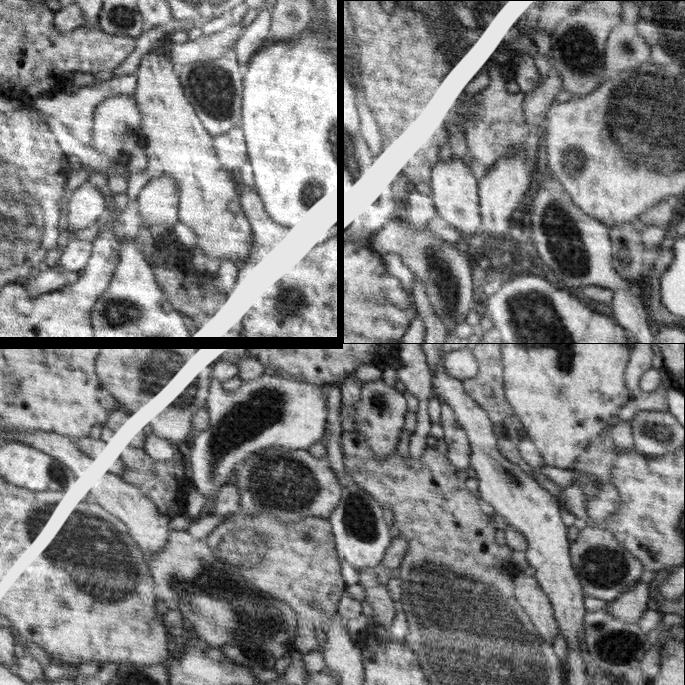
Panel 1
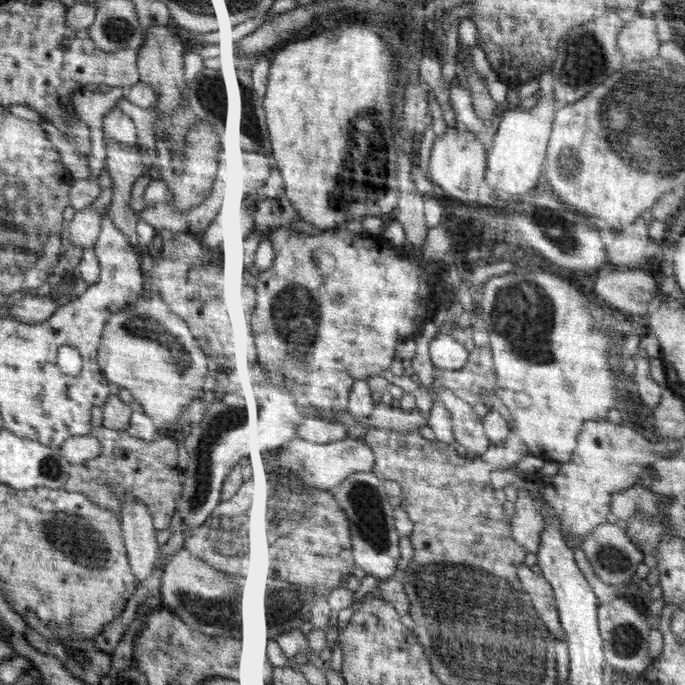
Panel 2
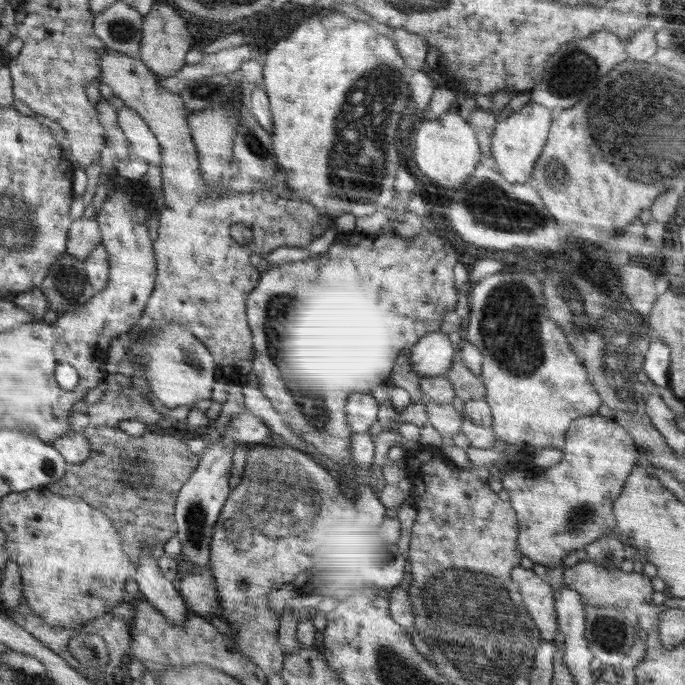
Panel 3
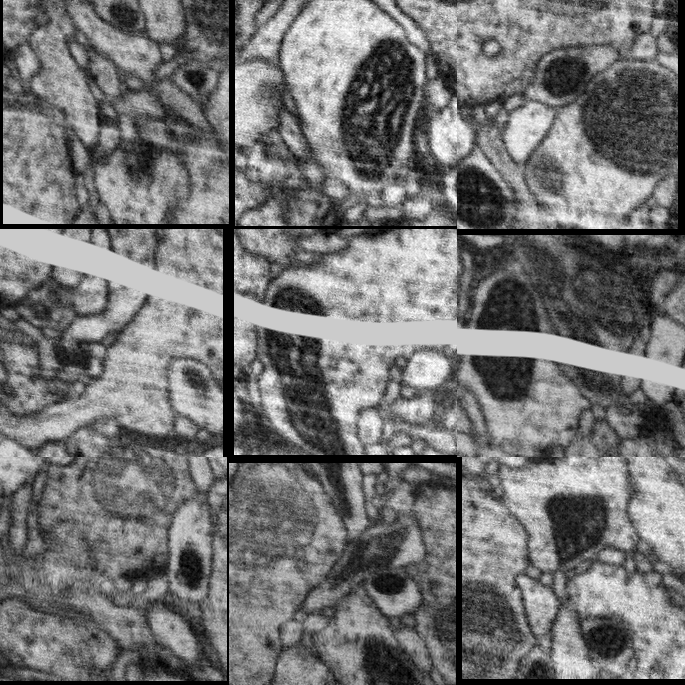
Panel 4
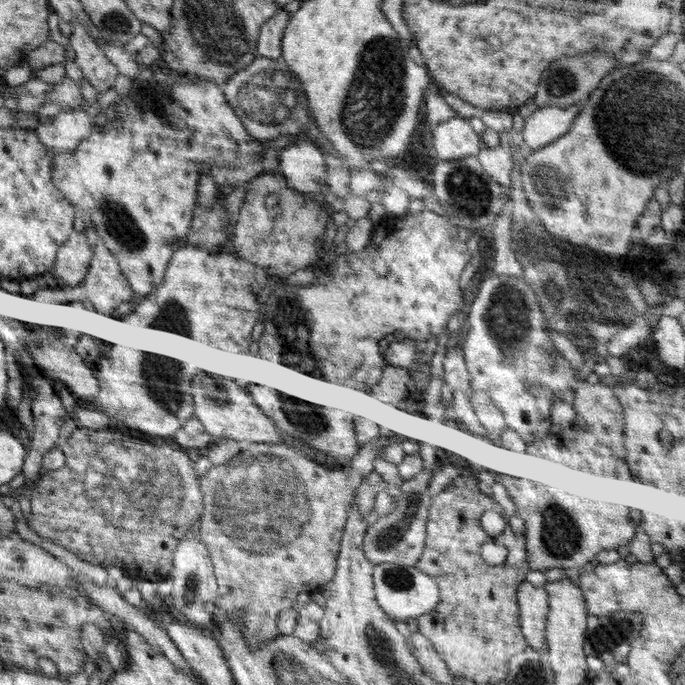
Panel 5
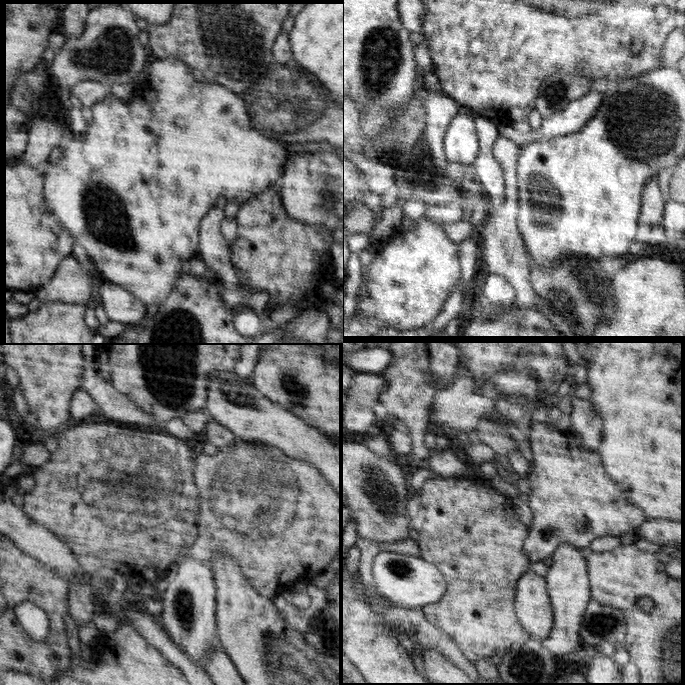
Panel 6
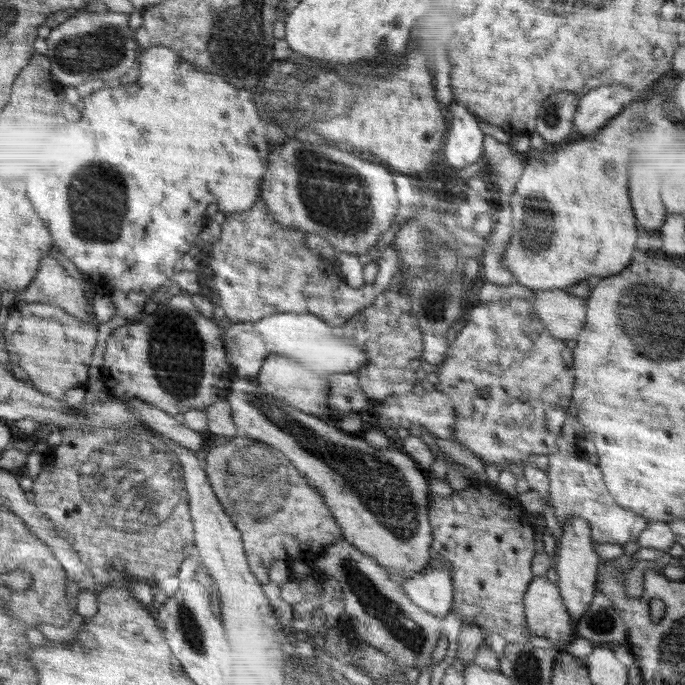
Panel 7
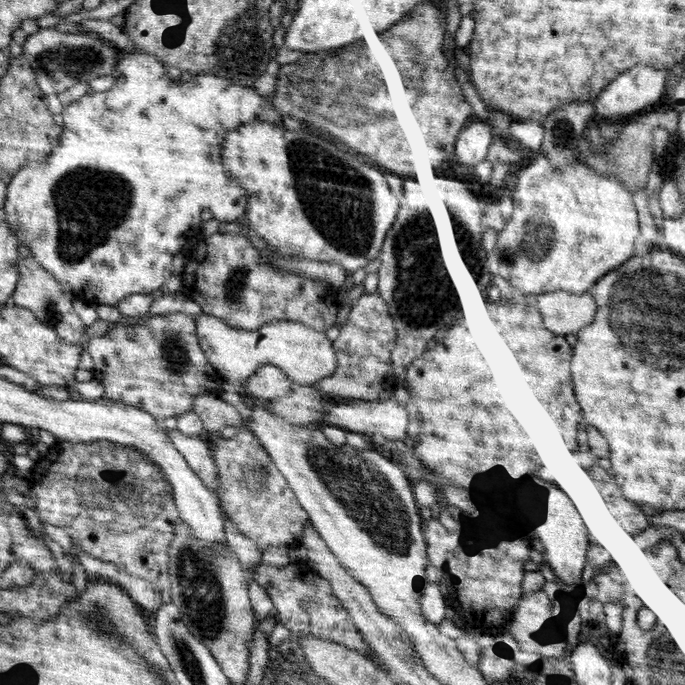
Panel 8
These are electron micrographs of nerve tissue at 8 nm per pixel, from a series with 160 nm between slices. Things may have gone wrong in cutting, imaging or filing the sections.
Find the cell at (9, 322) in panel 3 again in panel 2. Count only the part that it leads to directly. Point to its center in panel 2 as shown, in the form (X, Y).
(30, 309)

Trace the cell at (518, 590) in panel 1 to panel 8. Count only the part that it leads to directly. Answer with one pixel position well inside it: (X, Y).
(532, 625)

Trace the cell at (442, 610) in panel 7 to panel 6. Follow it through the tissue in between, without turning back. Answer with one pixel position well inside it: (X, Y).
(411, 582)

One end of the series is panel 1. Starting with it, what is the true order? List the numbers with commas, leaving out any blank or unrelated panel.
1, 2, 3, 4, 5, 6, 7, 8

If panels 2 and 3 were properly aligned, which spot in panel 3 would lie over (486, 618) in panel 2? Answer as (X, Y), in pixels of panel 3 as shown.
(479, 618)

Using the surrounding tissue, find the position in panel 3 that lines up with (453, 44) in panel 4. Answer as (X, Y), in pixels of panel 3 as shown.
(445, 55)

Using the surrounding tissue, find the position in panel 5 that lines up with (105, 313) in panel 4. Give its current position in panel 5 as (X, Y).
(115, 292)

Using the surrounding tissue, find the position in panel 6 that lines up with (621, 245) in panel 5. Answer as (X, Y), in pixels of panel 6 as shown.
(620, 245)

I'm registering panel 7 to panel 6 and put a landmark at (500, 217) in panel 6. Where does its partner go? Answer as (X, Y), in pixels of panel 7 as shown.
(499, 224)

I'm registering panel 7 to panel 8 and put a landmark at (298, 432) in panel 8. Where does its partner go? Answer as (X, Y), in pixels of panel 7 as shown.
(306, 428)

